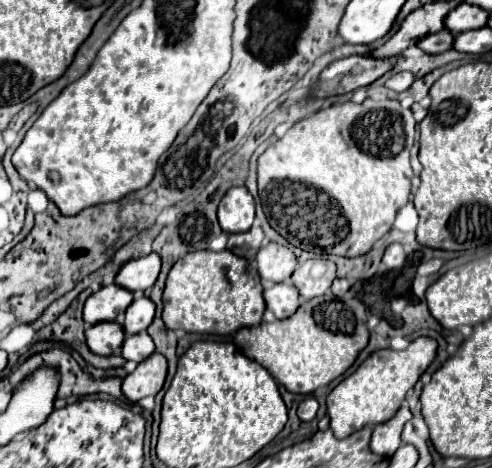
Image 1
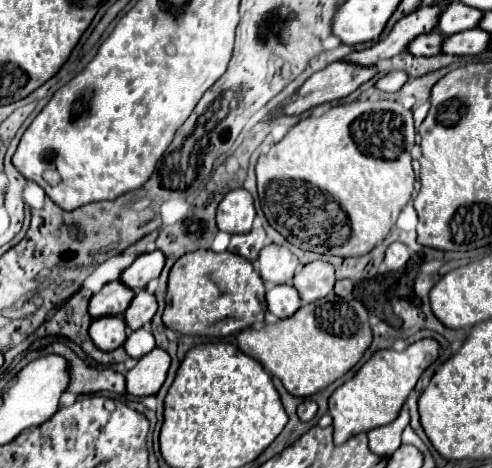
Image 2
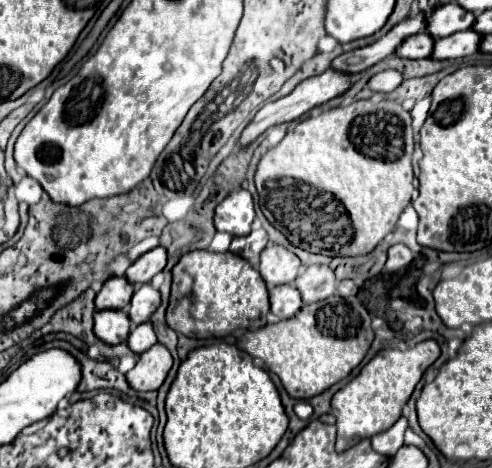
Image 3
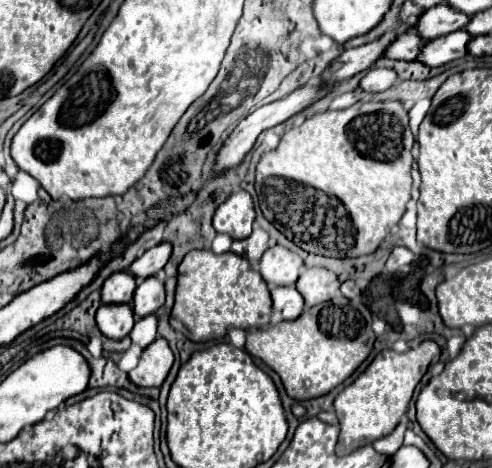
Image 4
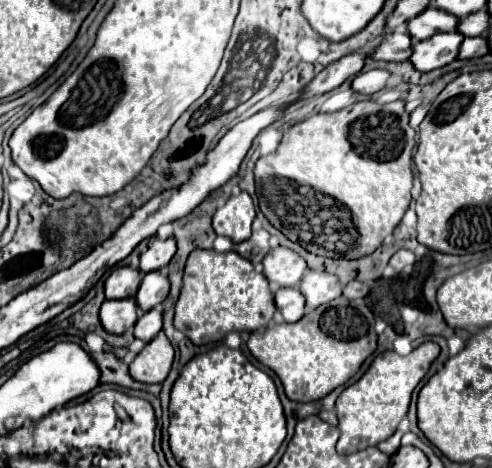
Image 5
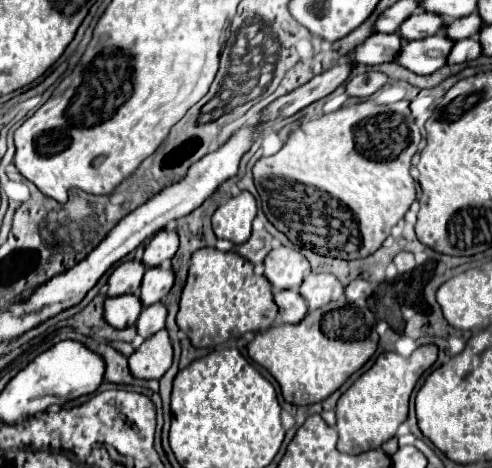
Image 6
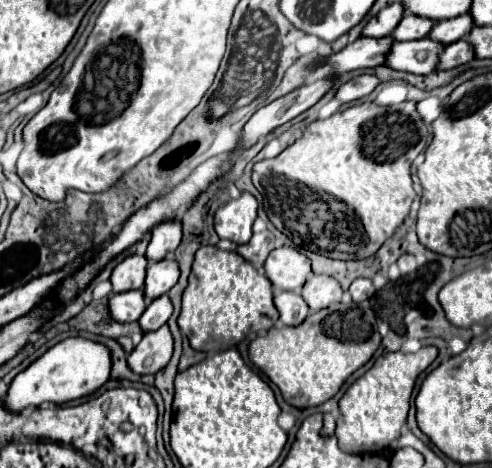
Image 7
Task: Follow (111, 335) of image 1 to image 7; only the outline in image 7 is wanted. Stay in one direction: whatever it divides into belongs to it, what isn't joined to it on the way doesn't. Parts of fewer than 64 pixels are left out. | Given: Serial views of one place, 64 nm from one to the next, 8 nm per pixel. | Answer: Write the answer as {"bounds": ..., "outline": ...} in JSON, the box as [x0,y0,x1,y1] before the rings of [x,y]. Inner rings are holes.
{"bounds":[108,290,146,324],"outline":[[[132,290],[132,292],[122,292],[122,294],[112,294],[108,300],[108,308],[114,322],[120,322],[120,324],[136,322],[140,318],[140,312],[144,312],[146,308],[144,292]]]}

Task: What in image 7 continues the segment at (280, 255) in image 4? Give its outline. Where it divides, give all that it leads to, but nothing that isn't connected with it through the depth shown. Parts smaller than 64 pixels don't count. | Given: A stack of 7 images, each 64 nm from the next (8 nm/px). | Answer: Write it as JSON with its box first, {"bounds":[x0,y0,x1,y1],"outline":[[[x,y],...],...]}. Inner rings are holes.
{"bounds":[264,246,312,290],"outline":[[[290,246],[272,250],[264,268],[272,286],[280,290],[300,290],[312,274],[310,260]]]}

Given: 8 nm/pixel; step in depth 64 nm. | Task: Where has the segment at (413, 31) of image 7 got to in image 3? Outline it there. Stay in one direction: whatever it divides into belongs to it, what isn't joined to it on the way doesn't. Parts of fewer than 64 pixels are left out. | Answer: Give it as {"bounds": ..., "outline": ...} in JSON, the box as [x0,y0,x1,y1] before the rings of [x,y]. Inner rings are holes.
{"bounds":[426,4,476,38],"outline":[[[444,4],[436,8],[430,18],[428,18],[428,28],[426,32],[434,38],[444,38],[450,36],[452,32],[460,32],[464,28],[472,28],[476,20],[476,14],[460,8],[460,4]]]}

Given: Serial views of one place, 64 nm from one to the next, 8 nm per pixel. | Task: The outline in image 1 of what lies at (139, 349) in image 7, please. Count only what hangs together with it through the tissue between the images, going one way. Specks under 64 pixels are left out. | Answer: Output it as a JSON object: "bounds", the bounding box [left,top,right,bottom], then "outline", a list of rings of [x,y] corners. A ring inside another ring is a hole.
{"bounds":[122,352,166,402],"outline":[[[154,352],[144,364],[138,364],[132,374],[122,380],[122,392],[130,402],[140,402],[146,396],[156,396],[166,380],[166,360]]]}

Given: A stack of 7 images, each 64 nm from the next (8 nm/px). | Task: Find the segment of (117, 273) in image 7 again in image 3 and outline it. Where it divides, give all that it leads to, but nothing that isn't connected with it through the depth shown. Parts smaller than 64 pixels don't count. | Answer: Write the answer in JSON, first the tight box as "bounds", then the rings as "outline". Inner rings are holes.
{"bounds":[94,278,134,310],"outline":[[[114,278],[106,280],[102,290],[96,294],[94,306],[96,310],[128,310],[128,304],[132,300],[134,286],[126,282],[126,278]]]}

